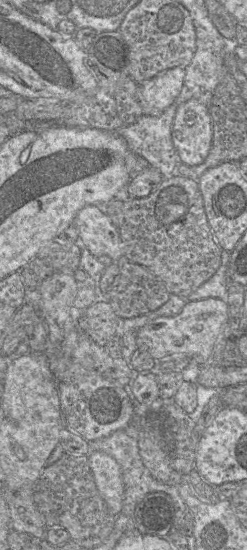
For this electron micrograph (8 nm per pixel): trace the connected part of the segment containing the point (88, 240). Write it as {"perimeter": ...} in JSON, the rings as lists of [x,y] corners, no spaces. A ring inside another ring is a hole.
{"perimeter":[[[87,205],[75,216],[79,238],[89,251],[104,264],[119,262],[124,257],[124,246],[119,229],[104,212],[104,206]]]}

